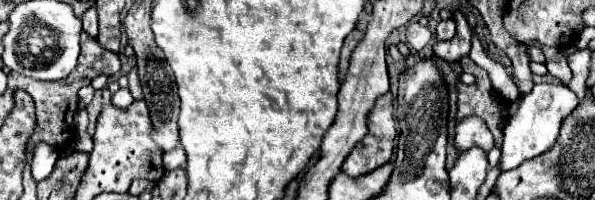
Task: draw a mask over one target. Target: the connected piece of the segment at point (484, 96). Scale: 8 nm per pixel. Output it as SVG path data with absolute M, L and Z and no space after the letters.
M463 56L459 60L459 68L475 76L475 84L457 84L457 116L455 122L461 122L467 116L477 116L481 118L491 134L495 136L495 148L501 148L503 140L503 128L509 120L509 106L503 98L495 96L493 84L489 80L489 74L473 64L469 56Z

